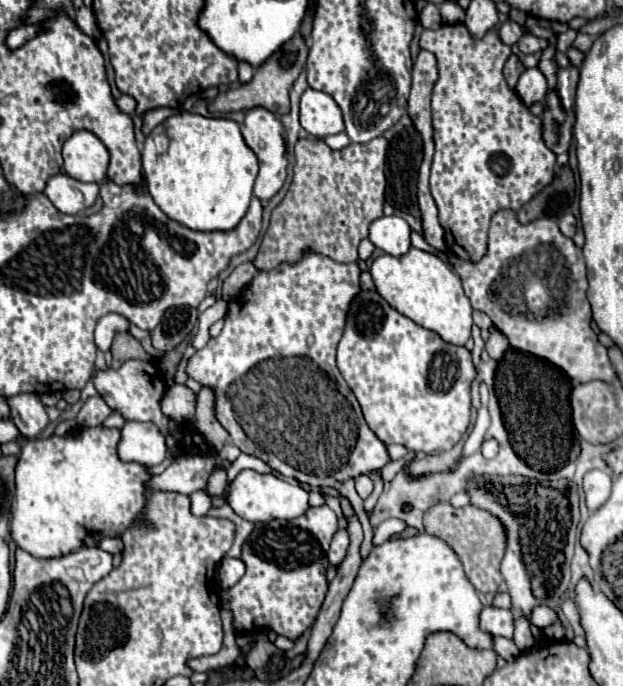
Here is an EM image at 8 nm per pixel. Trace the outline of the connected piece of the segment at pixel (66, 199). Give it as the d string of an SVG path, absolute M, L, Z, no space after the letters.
M56 174L48 180L44 194L62 214L78 214L98 198L98 184L84 184L68 174Z

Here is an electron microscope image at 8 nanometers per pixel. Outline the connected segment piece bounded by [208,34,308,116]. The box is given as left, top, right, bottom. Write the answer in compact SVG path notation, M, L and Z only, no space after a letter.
M296 34L292 40L288 40L282 48L278 48L278 52L274 52L260 68L256 68L254 76L250 82L238 86L238 88L230 88L228 92L218 94L208 110L210 112L236 112L236 110L250 110L256 106L262 106L278 116L288 114L290 112L290 98L288 92L294 84L294 80L298 78L298 74L302 72L304 64L306 64L306 56L308 56L308 46L304 42L304 38L300 34Z

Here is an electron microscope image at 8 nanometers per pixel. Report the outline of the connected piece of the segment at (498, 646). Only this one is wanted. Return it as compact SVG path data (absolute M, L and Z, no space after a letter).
M492 636L492 644L494 644L494 650L496 650L506 662L512 662L512 658L516 658L516 654L520 654L520 650L514 646L514 642L512 642L510 638Z

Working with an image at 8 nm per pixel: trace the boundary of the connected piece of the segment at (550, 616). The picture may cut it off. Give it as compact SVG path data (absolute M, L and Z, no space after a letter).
M534 606L530 612L530 620L532 620L532 624L536 624L538 628L544 630L546 626L556 622L556 612L548 606Z

